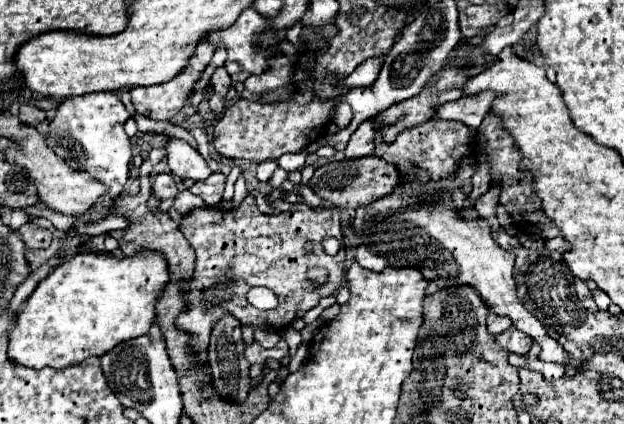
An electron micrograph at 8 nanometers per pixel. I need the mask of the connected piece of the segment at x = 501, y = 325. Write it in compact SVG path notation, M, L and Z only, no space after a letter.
M490 310L490 314L488 314L488 332L490 332L492 336L502 334L504 330L508 330L508 326L512 326L512 324L510 324L510 318L496 316L496 314Z

